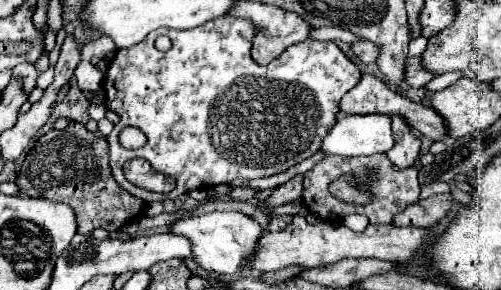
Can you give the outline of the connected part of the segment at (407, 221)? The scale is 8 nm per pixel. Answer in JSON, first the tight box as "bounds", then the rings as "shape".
{"bounds":[392,192,454,228],"shape":[[[452,192],[430,196],[426,200],[418,200],[416,204],[408,206],[392,222],[396,226],[418,226],[418,228],[434,226],[436,222],[440,222],[450,212],[452,202],[454,202]]]}

